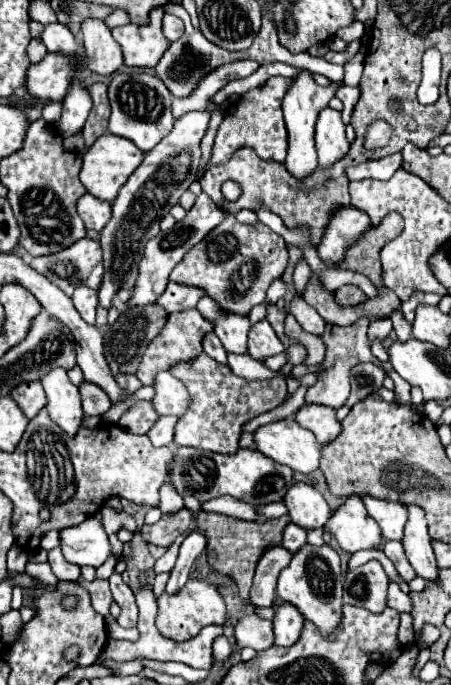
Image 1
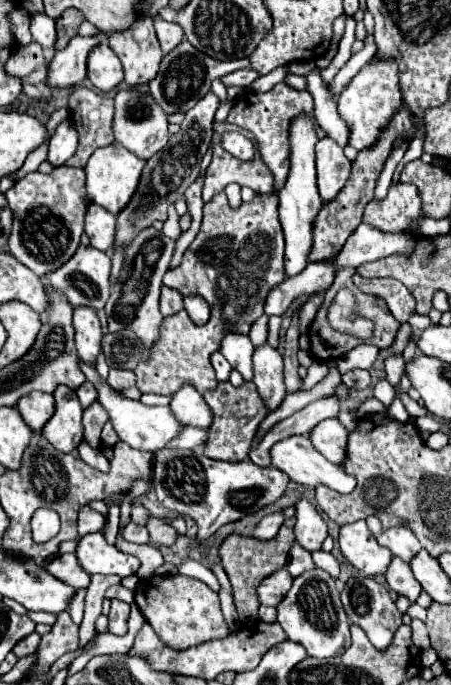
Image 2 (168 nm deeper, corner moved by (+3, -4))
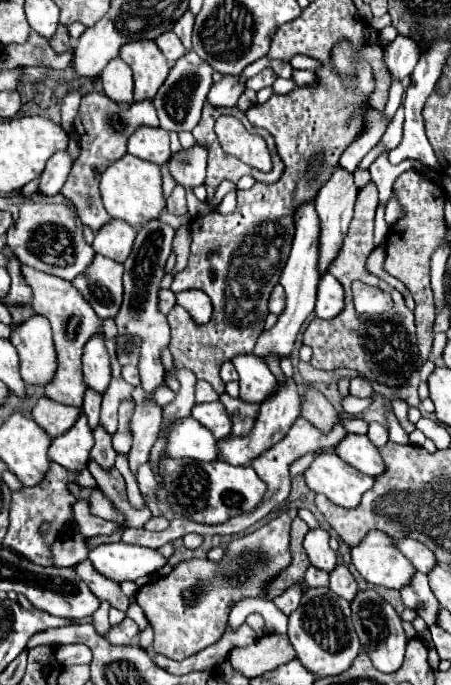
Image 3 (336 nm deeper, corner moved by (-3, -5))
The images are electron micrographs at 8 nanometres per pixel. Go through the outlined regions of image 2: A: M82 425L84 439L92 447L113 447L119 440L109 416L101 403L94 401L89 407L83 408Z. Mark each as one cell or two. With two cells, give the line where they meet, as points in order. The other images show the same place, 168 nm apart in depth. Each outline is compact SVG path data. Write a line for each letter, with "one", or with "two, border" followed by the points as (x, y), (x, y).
A: two, border (108, 422), (103, 425), (100, 431), (101, 446)

